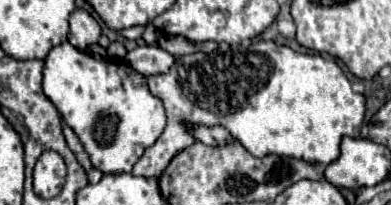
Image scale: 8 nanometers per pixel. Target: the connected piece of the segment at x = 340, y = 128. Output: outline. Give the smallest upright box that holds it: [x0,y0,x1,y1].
[132,41,366,177]

